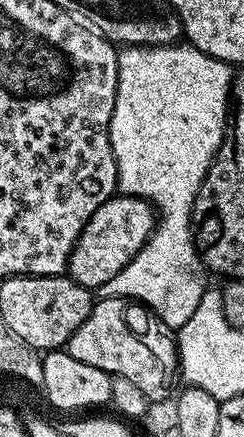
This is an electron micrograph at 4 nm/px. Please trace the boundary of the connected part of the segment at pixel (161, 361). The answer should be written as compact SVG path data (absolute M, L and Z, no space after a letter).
M125 297L99 298L84 325L72 333L64 349L76 361L96 365L96 369L104 369L112 377L128 377L148 401L169 400L176 391L174 382L177 384L180 379L175 332L149 307Z

